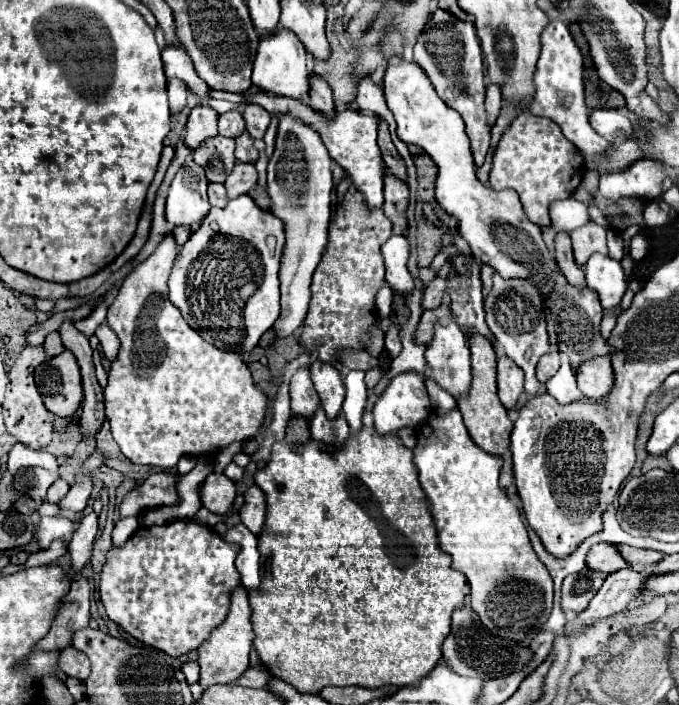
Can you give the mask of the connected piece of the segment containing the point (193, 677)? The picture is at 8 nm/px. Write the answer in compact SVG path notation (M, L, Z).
M189 661L181 668L186 677L188 684L193 684L198 681L198 675L200 675L200 669L198 669L198 663L196 661Z

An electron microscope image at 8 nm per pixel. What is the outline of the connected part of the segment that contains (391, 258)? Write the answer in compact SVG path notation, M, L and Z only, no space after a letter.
M392 235L390 241L382 247L384 263L386 263L386 281L388 285L400 293L410 295L414 289L414 279L408 271L408 257L410 257L410 245L402 235Z

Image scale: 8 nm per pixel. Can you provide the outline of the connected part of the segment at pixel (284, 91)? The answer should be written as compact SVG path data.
M278 29L276 33L262 37L254 61L252 83L264 93L270 91L272 95L280 95L280 97L292 97L298 101L304 101L308 97L310 71L306 67L306 49L298 41L298 37L294 37L294 33L288 33L286 29Z

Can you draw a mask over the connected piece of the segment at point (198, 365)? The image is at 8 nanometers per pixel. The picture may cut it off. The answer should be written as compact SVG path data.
M166 235L156 251L124 279L108 309L108 325L120 339L120 351L112 361L104 389L104 411L112 427L112 437L132 463L152 465L164 471L172 471L180 457L214 459L230 443L254 439L268 409L268 397L256 387L242 357L204 341L198 331L188 325L180 309L168 301L168 277L176 255L178 247L174 245L174 237Z

